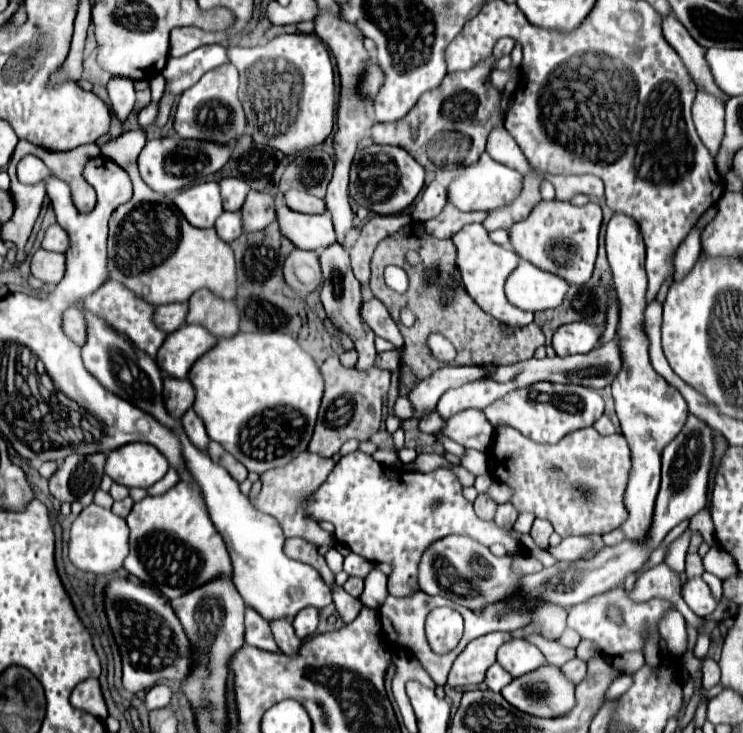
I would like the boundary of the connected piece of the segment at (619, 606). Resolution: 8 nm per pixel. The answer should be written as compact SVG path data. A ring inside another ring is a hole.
M615 588L572 606L568 612L568 626L574 628L583 639L589 638L598 644L598 648L602 650L604 656L620 656L622 652L642 650L642 646L644 646L642 630L644 628L656 630L660 616L668 608L672 608L668 604L668 600L648 600L644 603L634 603L624 594L624 588Z

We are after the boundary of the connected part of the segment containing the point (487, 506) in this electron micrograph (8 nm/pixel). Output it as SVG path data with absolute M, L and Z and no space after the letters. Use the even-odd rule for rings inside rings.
M482 496L482 502L476 502L478 516L480 516L482 520L492 520L492 516L494 516L494 512L496 512L496 506L498 506L498 504L496 504L492 498Z

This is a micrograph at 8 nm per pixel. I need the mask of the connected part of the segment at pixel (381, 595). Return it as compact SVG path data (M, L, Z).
M374 568L364 580L364 592L360 596L360 602L370 608L380 608L380 604L384 604L388 596L386 582L388 582L388 576L382 574L378 568Z

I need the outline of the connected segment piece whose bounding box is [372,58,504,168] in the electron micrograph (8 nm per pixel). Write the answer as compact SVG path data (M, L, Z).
M488 58L486 62L480 62L476 68L468 72L446 74L444 82L436 90L426 92L402 120L388 122L388 124L374 124L372 140L376 144L400 146L406 152L410 152L424 168L428 168L428 164L432 164L430 160L426 160L428 140L432 140L432 136L442 130L460 130L464 134L470 134L472 138L468 164L474 164L486 148L486 138L492 126L498 126L504 122L504 114L500 110L500 94L492 88L492 84L490 84L490 98L488 98L488 76L490 76L492 64L494 64L494 58Z

